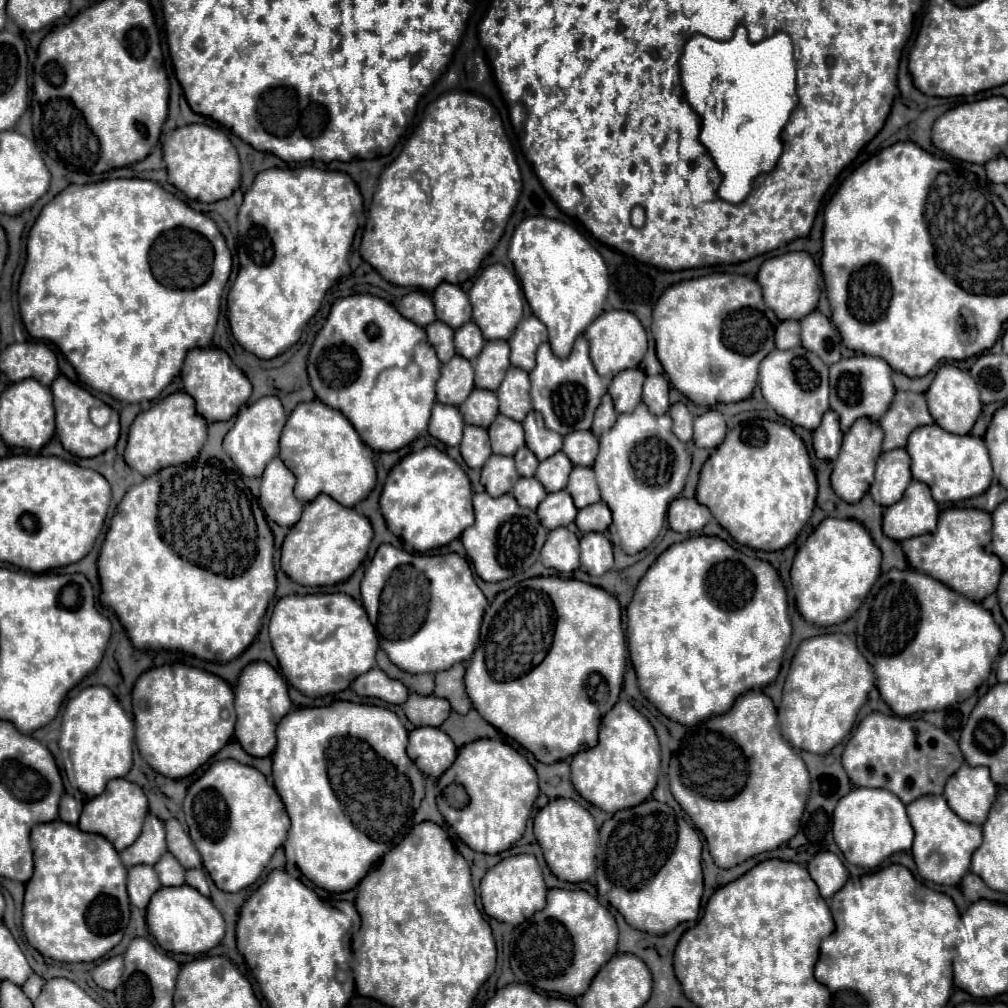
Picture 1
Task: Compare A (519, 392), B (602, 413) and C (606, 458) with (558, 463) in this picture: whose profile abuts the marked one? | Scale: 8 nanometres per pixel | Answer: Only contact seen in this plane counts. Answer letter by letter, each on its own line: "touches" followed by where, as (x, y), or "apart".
A: apart
B: apart
C: apart

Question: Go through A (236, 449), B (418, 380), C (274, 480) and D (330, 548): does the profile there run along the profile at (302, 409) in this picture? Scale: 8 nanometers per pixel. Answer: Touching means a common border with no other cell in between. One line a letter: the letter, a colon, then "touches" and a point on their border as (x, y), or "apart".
A: touches (281, 434)
B: touches (349, 421)
C: touches (295, 479)
D: touches (331, 497)

